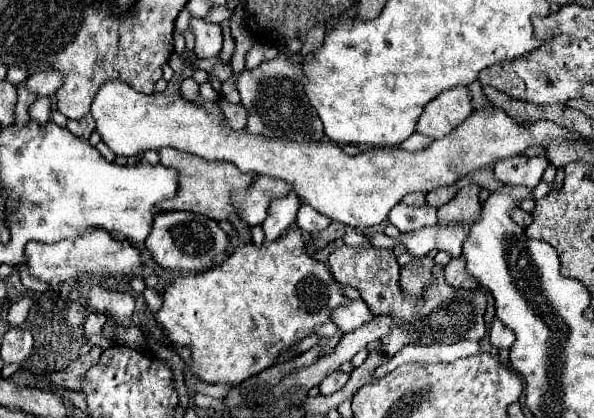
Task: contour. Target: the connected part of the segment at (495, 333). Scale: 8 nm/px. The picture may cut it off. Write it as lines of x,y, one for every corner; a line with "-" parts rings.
493,319
489,339
491,339
493,347
497,347
497,349
501,349
501,347
509,349
513,345
513,341
515,341
515,333
511,329
507,329
499,319

